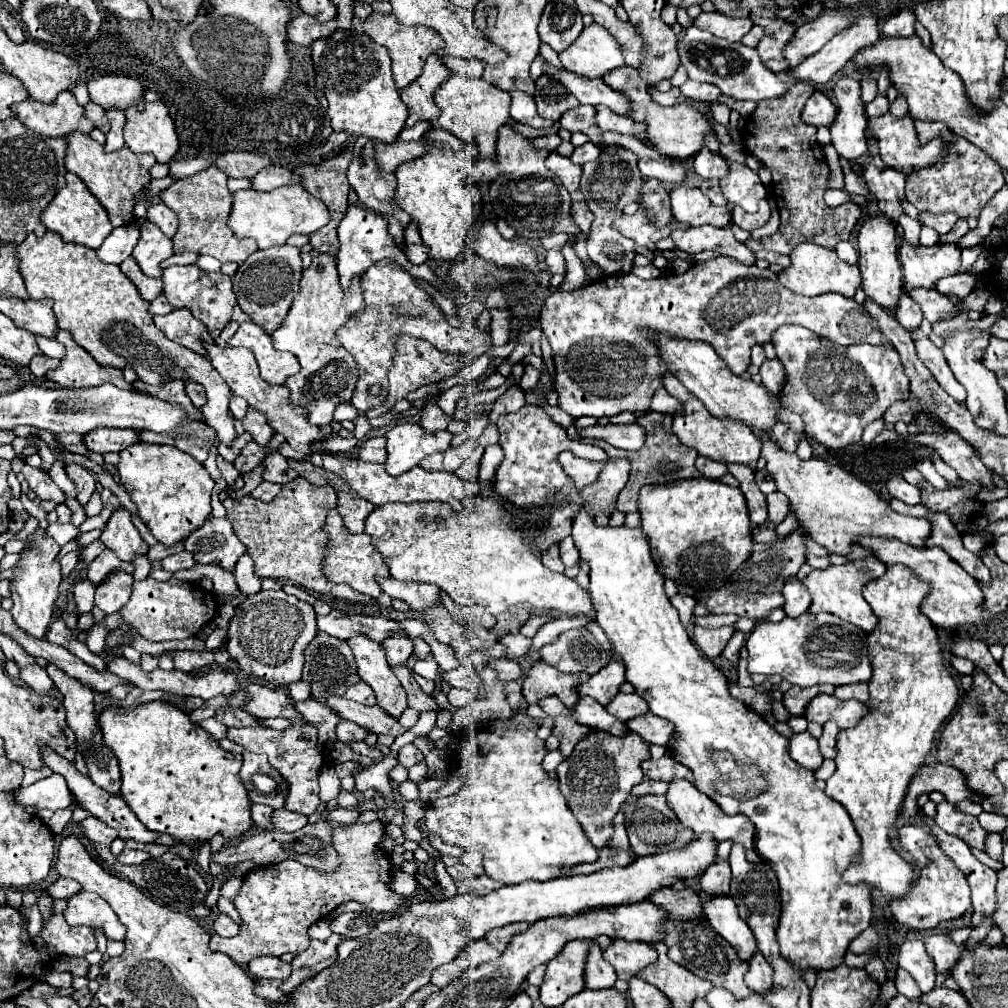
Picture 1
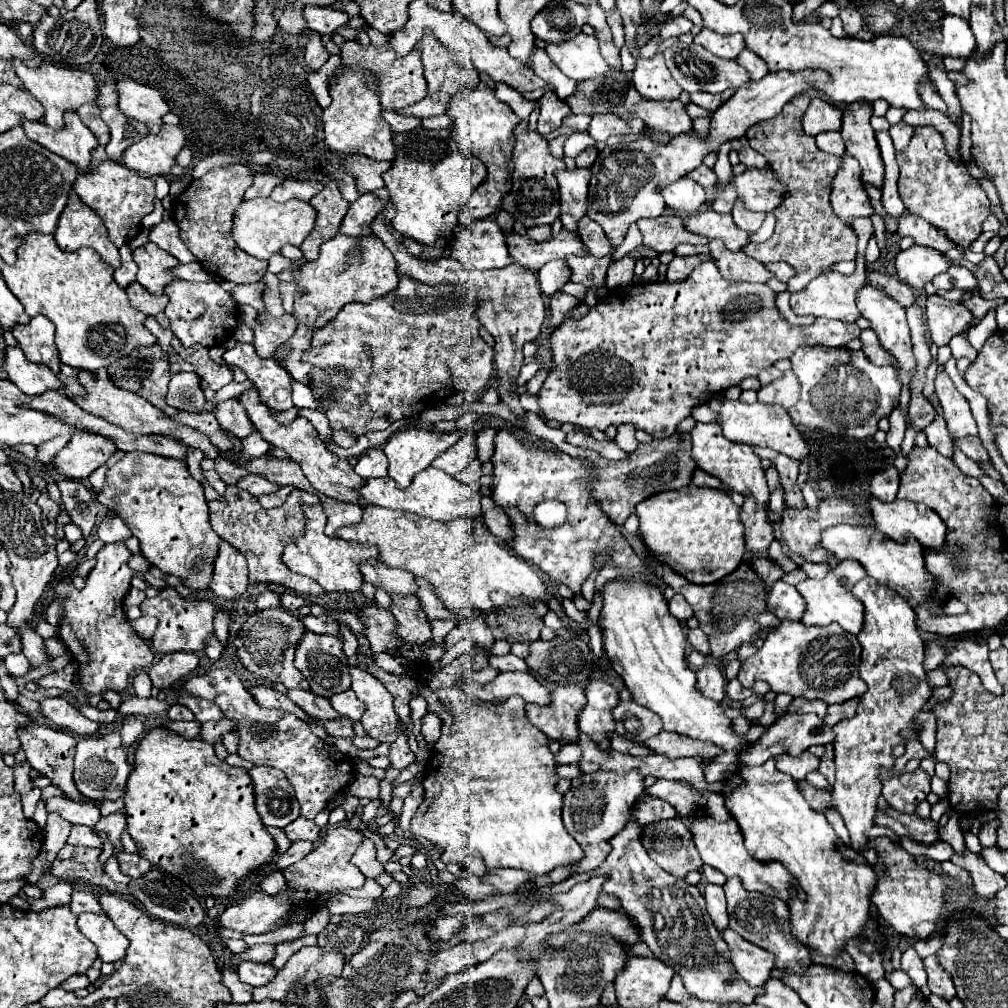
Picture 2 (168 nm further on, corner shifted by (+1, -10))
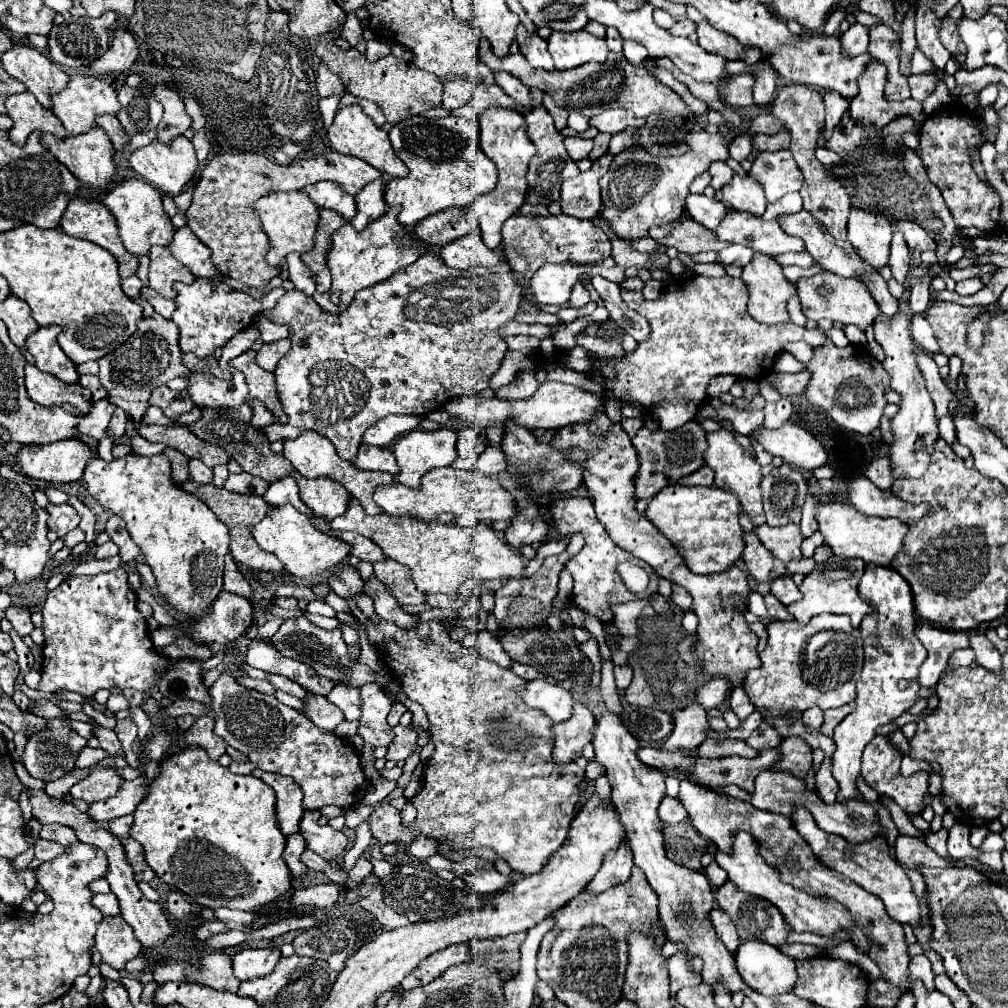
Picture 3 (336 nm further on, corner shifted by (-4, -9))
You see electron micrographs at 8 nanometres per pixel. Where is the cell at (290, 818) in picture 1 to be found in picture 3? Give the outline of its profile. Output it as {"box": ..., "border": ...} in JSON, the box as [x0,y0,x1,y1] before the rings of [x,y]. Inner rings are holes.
{"box":[301,811,347,861],"border":[[[305,811],[301,819],[301,835],[305,835],[307,847],[327,861],[337,861],[347,851],[347,835],[335,831],[329,825],[319,825],[319,811]]]}

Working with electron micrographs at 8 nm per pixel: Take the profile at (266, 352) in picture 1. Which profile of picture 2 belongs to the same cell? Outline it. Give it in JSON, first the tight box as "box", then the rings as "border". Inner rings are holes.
{"box":[224,342,292,412],"border":[[[238,342],[234,348],[224,352],[226,364],[238,366],[246,372],[248,380],[258,388],[260,400],[272,410],[282,412],[292,408],[292,376],[274,360],[260,358],[252,344]]]}

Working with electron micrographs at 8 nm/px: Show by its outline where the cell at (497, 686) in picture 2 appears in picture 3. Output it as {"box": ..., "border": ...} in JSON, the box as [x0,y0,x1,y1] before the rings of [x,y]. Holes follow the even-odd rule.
{"box":[521,679,573,723],"border":[[[535,679],[527,683],[527,689],[521,693],[525,703],[533,709],[543,711],[547,717],[553,719],[553,723],[561,723],[569,719],[573,711],[573,695],[571,691],[563,689],[561,685],[551,685],[543,679]]]}

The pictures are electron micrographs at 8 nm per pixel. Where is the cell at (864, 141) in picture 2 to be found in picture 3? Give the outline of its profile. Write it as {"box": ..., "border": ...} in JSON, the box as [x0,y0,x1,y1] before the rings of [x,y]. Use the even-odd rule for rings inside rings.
{"box":[849,61,927,133],"border":[[[881,61],[873,63],[873,67],[865,67],[861,79],[857,79],[859,93],[851,99],[851,107],[849,107],[851,117],[861,125],[873,123],[877,133],[881,133],[881,129],[889,121],[901,115],[911,116],[915,125],[921,127],[923,119],[927,117],[921,101],[915,99],[887,101],[884,95],[885,81],[887,81],[887,67]]]}

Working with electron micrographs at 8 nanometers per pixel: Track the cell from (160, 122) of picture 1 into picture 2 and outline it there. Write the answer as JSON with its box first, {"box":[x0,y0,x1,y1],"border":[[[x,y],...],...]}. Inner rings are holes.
{"box":[122,124,186,176],"border":[[[162,124],[158,134],[148,134],[144,140],[132,144],[124,150],[122,162],[142,172],[144,176],[158,176],[158,174],[170,174],[170,168],[176,162],[178,152],[184,148],[186,136],[180,126]]]}

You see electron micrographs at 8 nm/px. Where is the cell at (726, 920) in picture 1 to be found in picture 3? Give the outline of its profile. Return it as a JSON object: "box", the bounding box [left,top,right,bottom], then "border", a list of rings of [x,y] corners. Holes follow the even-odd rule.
{"box":[735,941,797,997],"border":[[[743,941],[735,955],[741,979],[757,993],[773,997],[791,993],[797,983],[795,961],[773,945]]]}

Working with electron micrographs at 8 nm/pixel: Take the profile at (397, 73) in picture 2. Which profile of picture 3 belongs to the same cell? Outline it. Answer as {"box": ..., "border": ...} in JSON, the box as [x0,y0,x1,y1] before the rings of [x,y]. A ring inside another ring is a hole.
{"box":[315,39,441,125],"border":[[[321,39],[315,47],[317,57],[333,71],[341,77],[345,89],[351,95],[369,99],[373,103],[377,103],[377,107],[383,111],[387,123],[395,125],[411,115],[419,115],[425,113],[431,107],[439,107],[441,105],[441,81],[437,79],[437,75],[421,71],[413,61],[405,61],[405,59],[397,59],[395,55],[387,55],[375,63],[367,61],[365,55],[361,55],[355,49],[339,49],[331,39]]]}

